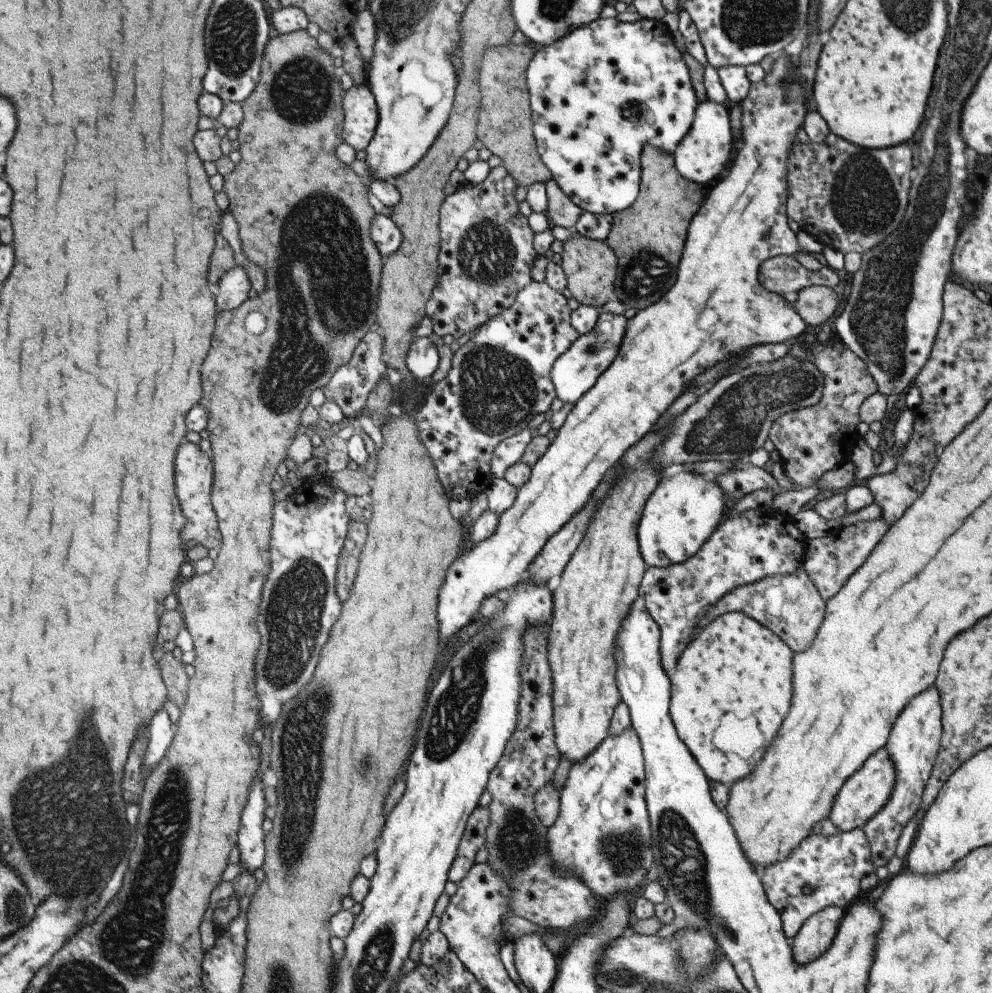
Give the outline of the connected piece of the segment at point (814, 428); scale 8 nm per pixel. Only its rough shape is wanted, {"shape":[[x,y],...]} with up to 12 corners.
{"shape":[[803,343],[823,378],[815,404],[778,415],[768,438],[799,490],[849,459],[859,405],[877,393],[848,348]]}

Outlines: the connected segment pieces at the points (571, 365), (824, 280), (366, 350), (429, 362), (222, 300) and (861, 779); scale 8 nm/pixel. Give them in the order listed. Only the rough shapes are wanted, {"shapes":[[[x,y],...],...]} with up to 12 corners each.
{"shapes":[[[627,319],[595,326],[555,359],[556,398],[574,405],[618,355]],[[793,255],[759,266],[765,290],[789,298],[803,286],[833,288],[835,270],[805,270]],[[367,331],[349,362],[322,386],[344,417],[363,412],[386,378],[378,332]],[[415,337],[405,368],[415,380],[437,368],[437,350],[428,337]],[[241,266],[219,280],[217,310],[233,310],[246,298],[250,284]],[[883,746],[843,782],[827,819],[861,828],[887,804],[895,768]]]}

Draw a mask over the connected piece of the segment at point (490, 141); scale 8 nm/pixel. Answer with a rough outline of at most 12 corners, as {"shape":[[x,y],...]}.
{"shape":[[486,48],[476,138],[505,168],[551,174],[537,154],[525,82],[534,55]]}

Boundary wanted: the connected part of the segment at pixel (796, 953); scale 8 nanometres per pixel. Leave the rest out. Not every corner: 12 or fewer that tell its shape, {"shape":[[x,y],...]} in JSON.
{"shape":[[825,906],[790,942],[797,964],[829,948],[844,909]]}

